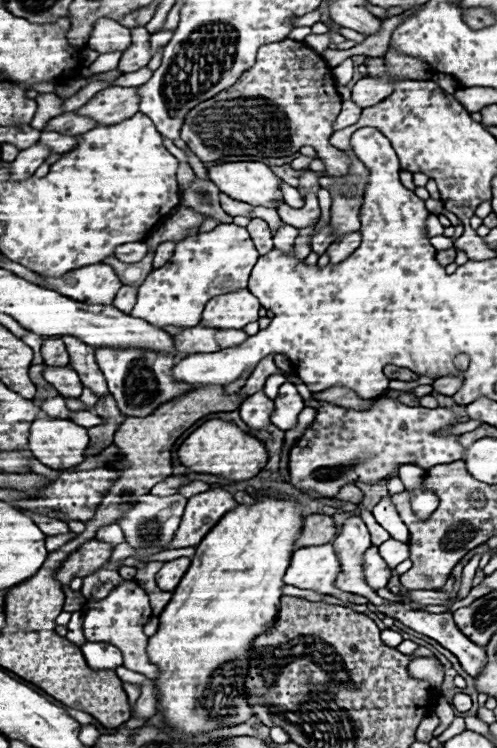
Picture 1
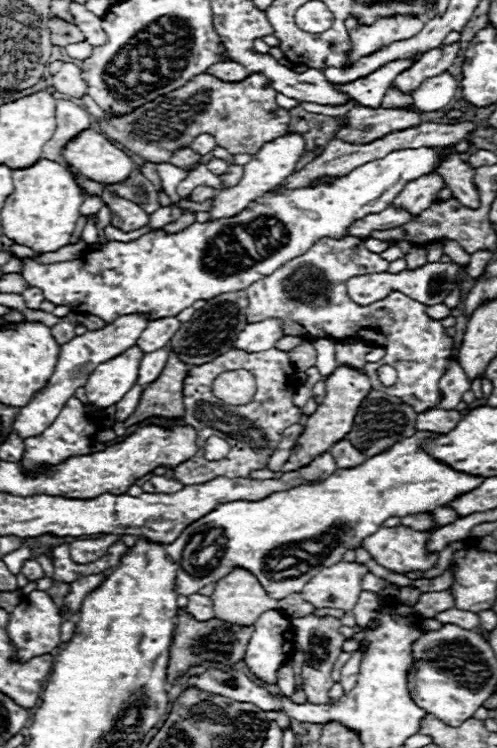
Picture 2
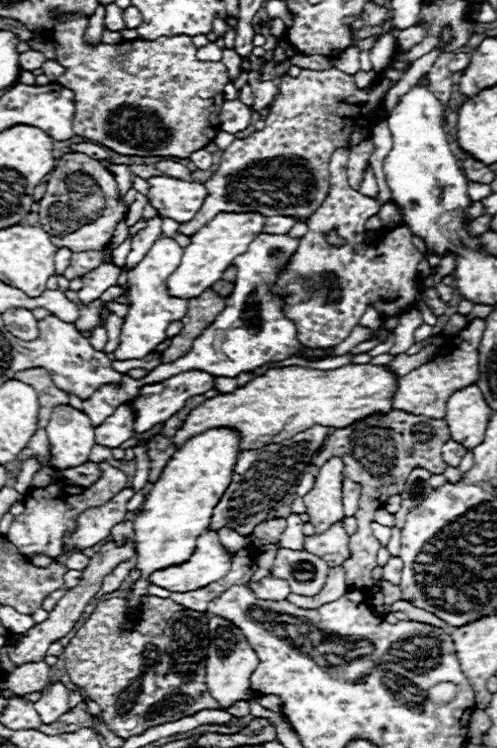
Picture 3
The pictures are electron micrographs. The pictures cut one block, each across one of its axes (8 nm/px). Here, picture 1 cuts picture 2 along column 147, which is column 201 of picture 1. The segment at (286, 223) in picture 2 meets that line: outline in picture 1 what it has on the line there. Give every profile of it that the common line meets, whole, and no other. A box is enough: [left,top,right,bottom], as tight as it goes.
[134,224,259,328]

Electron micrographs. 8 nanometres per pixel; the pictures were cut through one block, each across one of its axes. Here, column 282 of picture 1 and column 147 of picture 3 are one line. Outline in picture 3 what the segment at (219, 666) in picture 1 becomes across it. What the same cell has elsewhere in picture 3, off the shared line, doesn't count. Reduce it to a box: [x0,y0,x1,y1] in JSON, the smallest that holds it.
[130,428,240,602]

